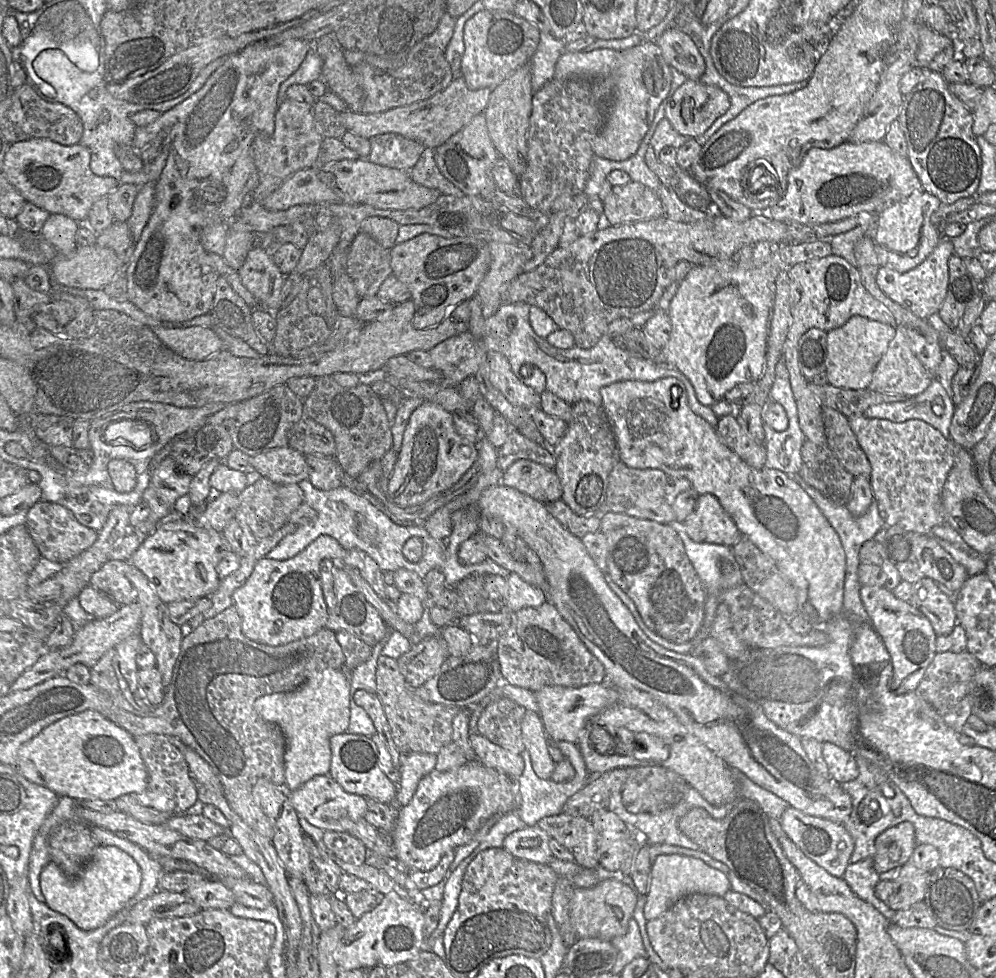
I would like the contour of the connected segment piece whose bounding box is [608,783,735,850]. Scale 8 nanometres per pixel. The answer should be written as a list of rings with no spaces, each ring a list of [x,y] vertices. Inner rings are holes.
[[[687,785],[686,793],[682,799],[674,806],[656,814],[652,813],[631,813],[626,810],[622,803],[622,795],[620,791],[614,792],[609,798],[608,809],[619,816],[626,824],[632,829],[639,833],[643,842],[647,842],[650,845],[655,844],[668,844],[673,846],[680,846],[691,850],[700,850],[700,847],[682,833],[678,827],[678,822],[689,810],[692,808],[703,808],[705,809],[714,819],[724,818],[731,810],[735,802],[725,804],[722,806],[713,806],[709,804],[699,794],[697,790]]]

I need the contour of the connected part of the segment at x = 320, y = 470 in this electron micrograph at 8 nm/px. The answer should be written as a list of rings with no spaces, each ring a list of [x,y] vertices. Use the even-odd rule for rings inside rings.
[[[304,455],[308,465],[308,480],[322,491],[342,486],[342,469],[334,457]]]

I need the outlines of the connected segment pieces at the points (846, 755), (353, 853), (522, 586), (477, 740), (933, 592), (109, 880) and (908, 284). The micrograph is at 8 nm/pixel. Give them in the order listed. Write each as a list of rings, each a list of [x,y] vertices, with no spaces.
[[[830,742],[822,743],[822,755],[830,777],[837,783],[852,781],[859,775],[855,756]]]
[[[324,831],[322,843],[328,852],[352,865],[359,866],[366,861],[366,846],[348,832]]]
[[[516,573],[507,578],[508,597],[506,609],[516,612],[526,607],[539,607],[548,602],[547,595],[539,588],[524,581]]]
[[[471,733],[469,739],[477,759],[482,764],[505,774],[513,781],[521,776],[524,761],[520,754],[512,753],[494,744],[479,733]]]
[[[929,577],[913,584],[908,602],[928,618],[937,635],[951,634],[957,624],[953,599],[941,592]]]
[[[98,846],[76,877],[66,876],[52,862],[40,873],[40,887],[48,907],[65,915],[84,931],[104,925],[136,895],[140,885],[141,870],[138,864],[130,855],[115,846]]]
[[[943,236],[926,260],[907,272],[901,273],[887,267],[879,267],[876,275],[877,286],[892,301],[917,317],[927,319],[932,314],[938,313],[947,294],[949,282],[948,260],[954,254],[954,247],[950,239]]]

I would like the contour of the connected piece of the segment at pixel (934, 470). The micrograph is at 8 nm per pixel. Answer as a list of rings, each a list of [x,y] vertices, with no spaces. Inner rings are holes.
[[[858,415],[849,417],[848,422],[871,465],[869,481],[873,499],[886,526],[899,527],[906,532],[931,534],[933,527],[946,523],[942,490],[954,466],[956,454],[962,447],[952,439],[945,438],[937,429],[922,420],[895,423]]]

